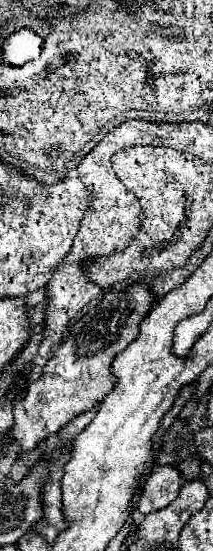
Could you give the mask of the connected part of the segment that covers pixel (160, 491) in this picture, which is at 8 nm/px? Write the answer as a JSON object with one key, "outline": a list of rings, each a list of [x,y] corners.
{"outline":[[[155,466],[151,478],[147,478],[143,486],[143,494],[137,506],[139,512],[149,514],[169,506],[179,496],[181,482],[183,476],[175,466]]]}

